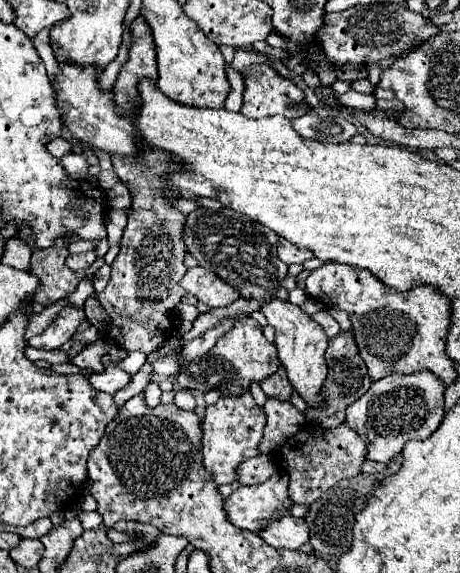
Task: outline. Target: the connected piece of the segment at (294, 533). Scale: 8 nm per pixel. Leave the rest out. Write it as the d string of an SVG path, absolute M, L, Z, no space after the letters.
M290 515L280 521L272 521L258 533L268 545L282 549L298 549L308 541L308 527L304 519L294 519Z

